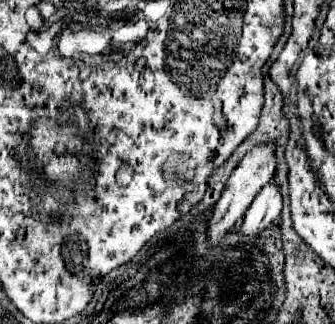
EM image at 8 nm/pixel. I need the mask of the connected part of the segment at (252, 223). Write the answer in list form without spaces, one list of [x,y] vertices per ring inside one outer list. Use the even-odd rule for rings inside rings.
[[[267,184],[259,192],[259,196],[253,200],[251,208],[247,210],[243,224],[241,224],[241,234],[245,238],[259,236],[261,232],[265,232],[271,226],[271,222],[275,222],[279,218],[281,208],[283,208],[283,200],[281,200],[277,186]]]

